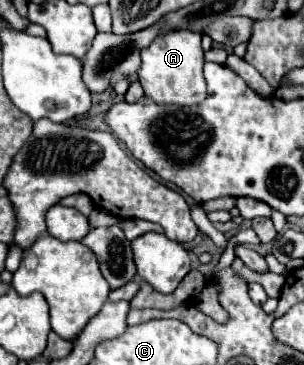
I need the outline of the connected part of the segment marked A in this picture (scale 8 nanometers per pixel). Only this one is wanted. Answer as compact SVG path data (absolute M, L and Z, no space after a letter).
M173 30L161 38L155 38L149 48L141 52L139 82L145 96L157 104L177 104L177 106L197 106L207 98L205 78L203 78L203 48L201 34L191 30Z

